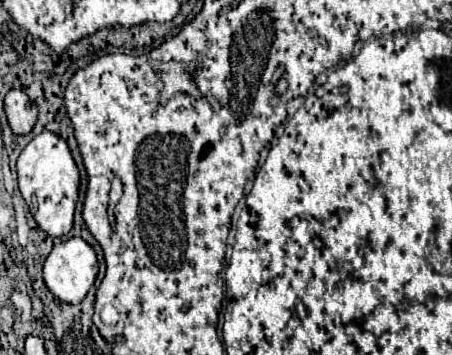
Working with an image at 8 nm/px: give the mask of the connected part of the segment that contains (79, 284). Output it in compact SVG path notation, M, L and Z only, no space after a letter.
M70 237L66 241L60 241L54 245L50 255L44 263L44 283L46 287L62 301L66 303L80 303L88 289L94 285L98 275L98 257L90 243L86 243L82 237Z

